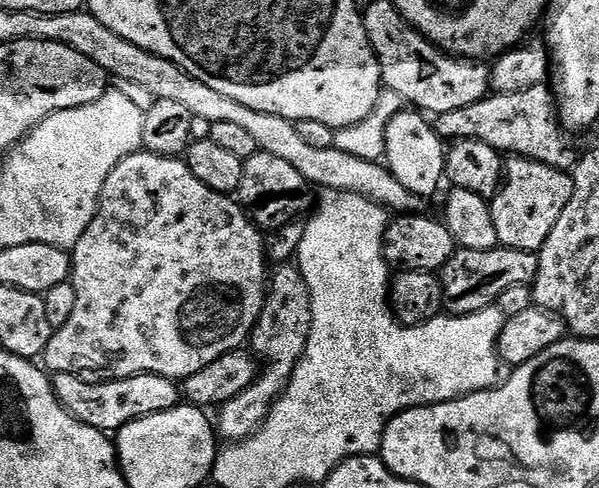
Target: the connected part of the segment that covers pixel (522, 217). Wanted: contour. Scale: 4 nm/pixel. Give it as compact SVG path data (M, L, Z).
M509 158L504 164L504 181L500 184L500 191L490 200L500 246L538 253L554 225L558 225L562 209L570 205L573 193L569 172L547 167L533 159Z

